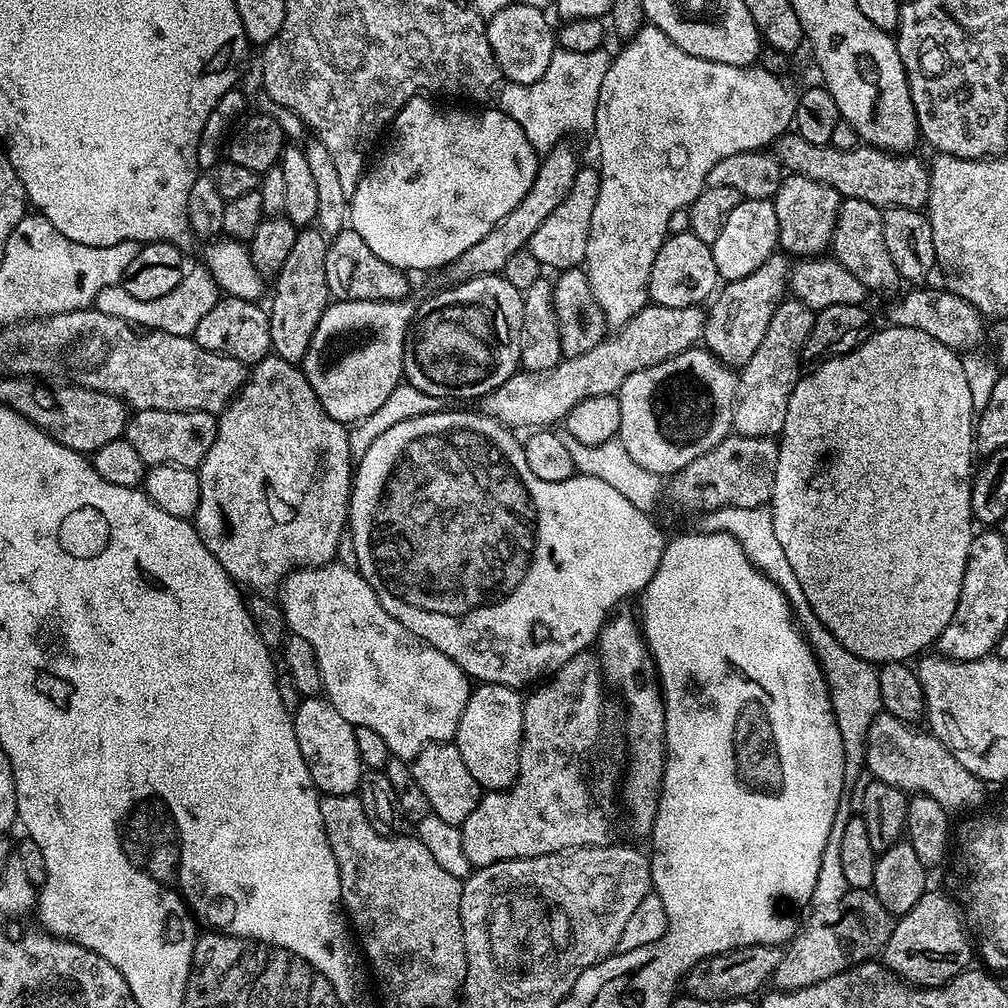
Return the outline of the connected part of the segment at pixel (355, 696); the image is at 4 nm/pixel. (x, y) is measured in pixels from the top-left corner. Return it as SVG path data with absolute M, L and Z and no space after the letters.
M333 562L321 568L297 568L284 577L278 596L284 610L284 621L291 635L306 638L320 661L324 680L323 695L353 726L370 726L386 742L393 757L411 761L425 745L448 742L455 737L462 710L470 698L470 677L437 648L432 648L406 630L382 606L378 594L355 567Z

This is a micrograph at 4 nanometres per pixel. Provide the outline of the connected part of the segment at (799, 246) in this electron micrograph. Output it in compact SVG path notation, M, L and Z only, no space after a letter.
M795 174L785 175L774 197L780 227L779 247L796 258L823 253L832 243L832 231L836 228L841 199L840 193L822 182Z

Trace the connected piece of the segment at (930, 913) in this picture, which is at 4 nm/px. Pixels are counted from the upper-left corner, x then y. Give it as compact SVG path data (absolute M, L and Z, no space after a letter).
M925 891L916 905L893 923L890 938L882 949L882 960L888 971L912 986L935 986L950 980L971 965L968 963L972 954L974 958L974 944L964 933L966 920L957 901L932 891Z

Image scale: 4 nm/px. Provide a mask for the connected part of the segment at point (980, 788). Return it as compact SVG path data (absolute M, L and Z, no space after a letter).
M876 716L866 738L864 763L867 771L875 779L903 788L905 793L934 798L934 802L946 809L979 809L979 804L984 800L985 781L966 770L966 766L962 766L962 762L954 758L946 744L927 731L924 732L919 732L916 726L897 716Z

